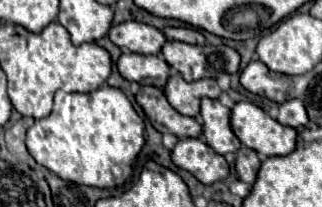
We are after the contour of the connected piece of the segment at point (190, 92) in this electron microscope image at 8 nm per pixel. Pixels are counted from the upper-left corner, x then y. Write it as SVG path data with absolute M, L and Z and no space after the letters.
M179 72L173 74L165 86L165 96L167 96L169 104L183 116L197 116L199 100L203 96L217 98L219 94L221 94L221 88L217 86L215 80L205 78L205 80L185 82Z

